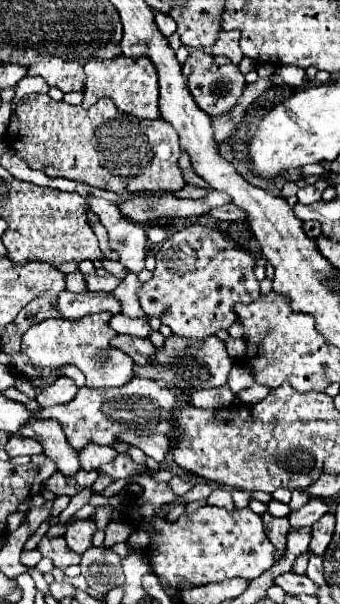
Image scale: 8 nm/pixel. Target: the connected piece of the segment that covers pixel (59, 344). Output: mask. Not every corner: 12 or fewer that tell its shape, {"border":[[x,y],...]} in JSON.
{"border":[[112,313],[46,319],[22,335],[36,369],[76,365],[118,387],[134,361],[110,345]]}

